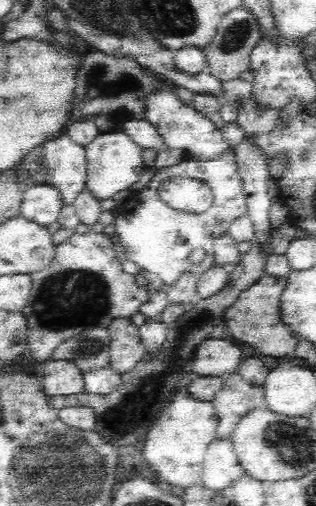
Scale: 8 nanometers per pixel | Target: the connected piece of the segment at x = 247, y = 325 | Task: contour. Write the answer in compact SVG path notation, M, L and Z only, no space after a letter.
M264 273L253 285L241 291L236 300L223 310L222 326L229 331L235 343L247 343L267 357L283 357L287 353L293 353L297 339L291 337L291 333L280 324L279 316L280 297L286 283L286 278Z

